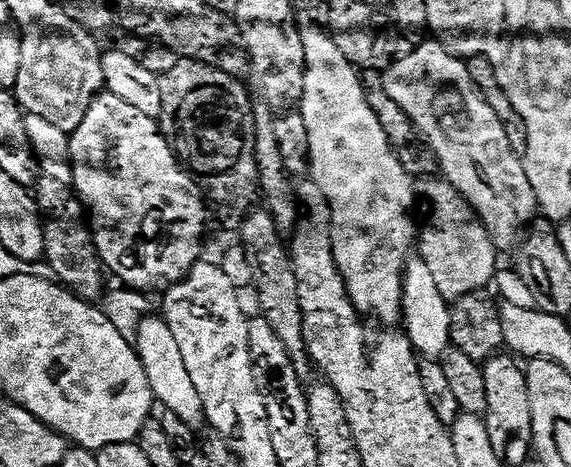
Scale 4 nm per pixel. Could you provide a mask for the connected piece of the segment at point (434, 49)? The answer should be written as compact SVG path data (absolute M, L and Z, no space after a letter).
M430 43L413 49L411 53L408 51L400 55L394 66L382 73L382 91L387 92L389 98L393 98L393 102L397 102L401 110L405 110L405 114L409 114L419 133L429 142L433 154L437 154L442 179L449 181L468 200L472 210L481 218L496 249L514 249L525 226L530 225L537 216L533 186L529 186L523 161L515 153L513 146L509 146L505 126L501 126L493 106L489 106L489 102L485 102L485 98L477 90L466 63L442 44Z

